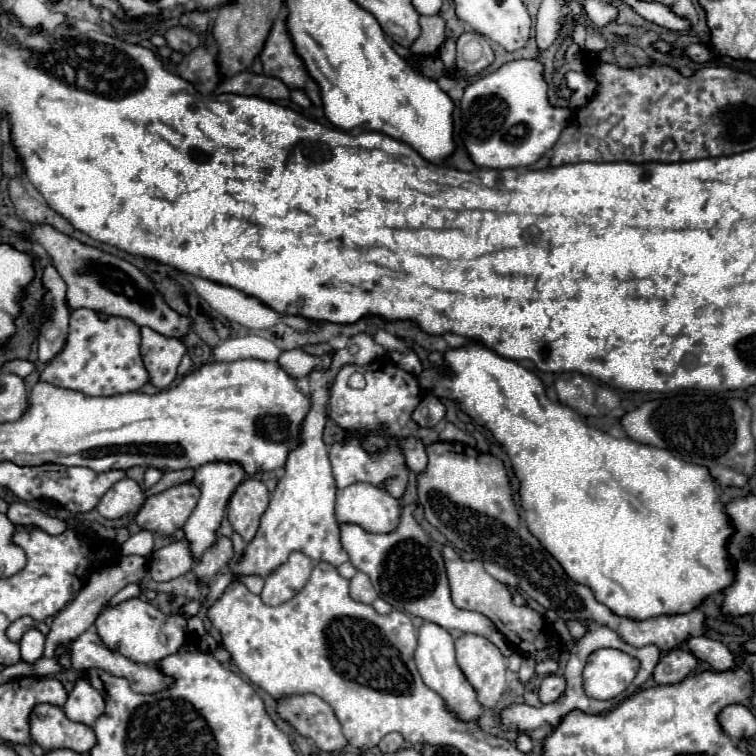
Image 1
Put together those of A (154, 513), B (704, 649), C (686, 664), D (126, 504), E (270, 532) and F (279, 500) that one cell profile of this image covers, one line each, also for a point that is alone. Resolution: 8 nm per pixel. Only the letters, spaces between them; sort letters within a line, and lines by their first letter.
A
B
C
D
E F

